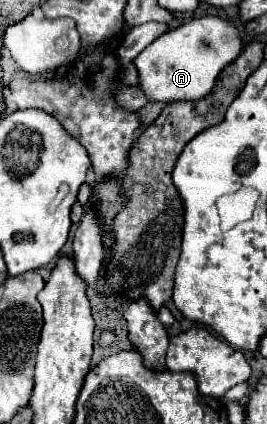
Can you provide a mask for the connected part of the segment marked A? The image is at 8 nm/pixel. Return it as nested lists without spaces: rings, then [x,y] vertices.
[[[197,17],[183,23],[179,29],[163,33],[151,45],[147,45],[139,57],[135,59],[135,67],[139,71],[139,89],[151,103],[175,103],[175,101],[197,101],[205,97],[213,85],[217,75],[225,65],[229,65],[239,53],[243,45],[239,33],[233,25],[219,17]]]

